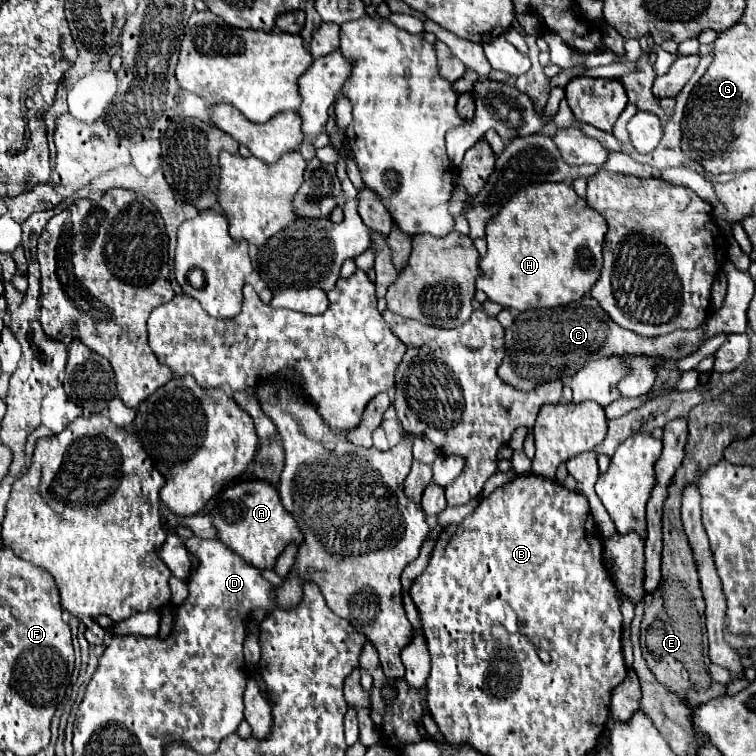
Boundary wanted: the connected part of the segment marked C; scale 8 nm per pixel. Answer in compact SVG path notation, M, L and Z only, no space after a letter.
M588 294L578 302L572 302L568 306L558 306L552 310L526 310L520 312L514 318L514 324L506 330L506 354L504 360L498 368L498 374L504 382L510 382L514 388L528 392L540 384L552 382L552 380L562 380L562 378L572 378L582 366L586 366L590 360L600 360L600 358L610 358L610 356L622 356L622 354L648 354L648 356L660 356L668 362L676 362L692 352L696 352L702 346L702 328L696 330L676 330L668 336L660 338L642 338L634 332L628 332L620 326L616 326L608 314L598 306L598 302Z

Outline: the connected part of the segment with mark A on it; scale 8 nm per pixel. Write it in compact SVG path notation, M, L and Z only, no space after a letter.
M248 480L228 486L216 496L212 516L218 540L260 570L274 568L284 548L288 544L302 544L304 538L296 520L288 514L288 510L284 510L276 486L264 480Z

